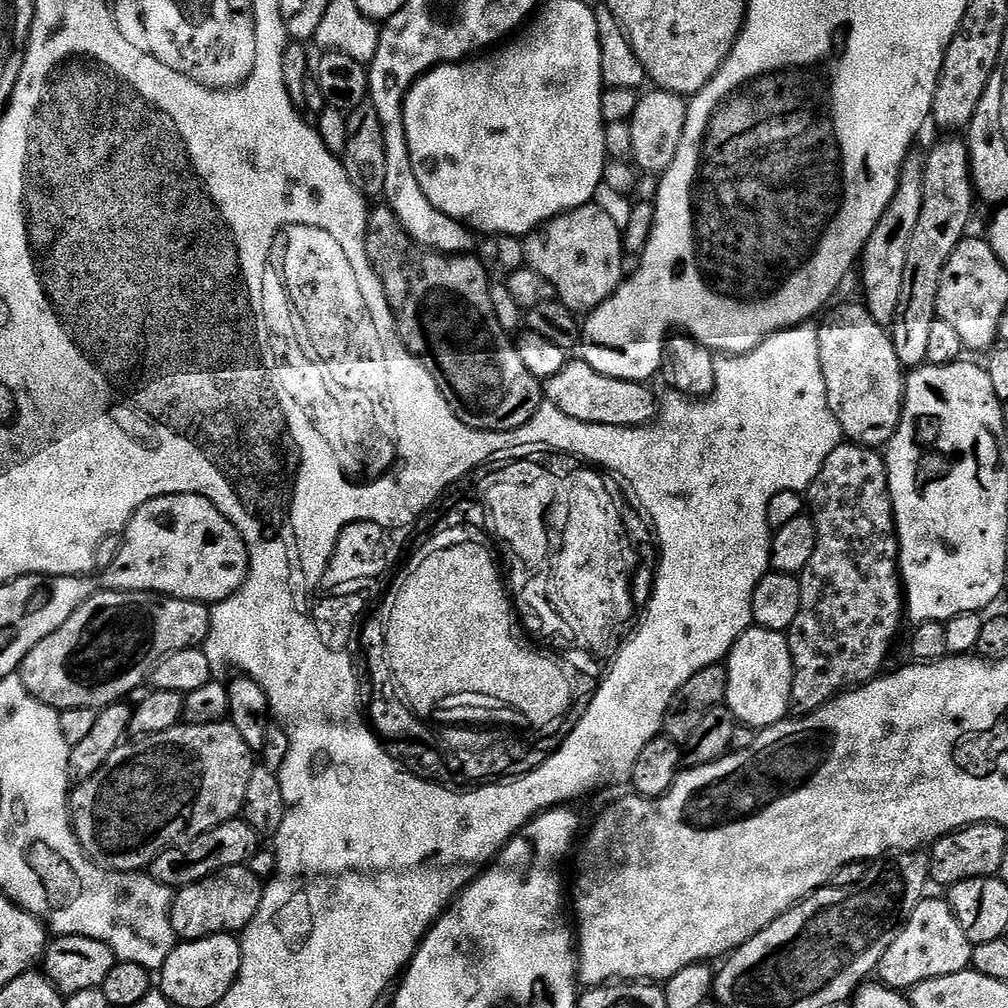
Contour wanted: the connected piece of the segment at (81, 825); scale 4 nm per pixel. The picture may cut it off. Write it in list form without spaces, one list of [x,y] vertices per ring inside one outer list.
[[[181,722],[174,725],[170,730],[162,730],[158,734],[150,734],[149,736],[137,735],[132,739],[118,745],[114,750],[114,754],[110,754],[110,758],[106,758],[106,762],[94,775],[79,781],[71,789],[68,801],[68,811],[72,817],[72,828],[76,831],[76,837],[82,846],[82,850],[93,862],[100,865],[101,868],[107,868],[109,872],[144,872],[162,850],[181,843],[185,838],[202,834],[222,822],[237,819],[244,810],[246,785],[250,783],[250,774],[254,767],[252,748],[246,746],[246,742],[242,742],[242,734],[238,734],[238,730],[230,722],[219,724],[186,724]]]

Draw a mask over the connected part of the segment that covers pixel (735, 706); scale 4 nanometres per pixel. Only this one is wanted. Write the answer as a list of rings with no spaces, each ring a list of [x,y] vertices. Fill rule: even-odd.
[[[755,626],[748,628],[728,651],[726,667],[726,706],[738,722],[759,730],[774,726],[789,715],[792,708],[794,662],[785,633]]]

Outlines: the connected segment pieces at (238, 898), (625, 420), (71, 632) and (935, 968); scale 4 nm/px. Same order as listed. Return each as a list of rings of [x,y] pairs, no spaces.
[[[247,866],[224,868],[213,876],[179,889],[172,902],[172,925],[181,941],[197,940],[219,932],[239,933],[258,914],[265,885]]]
[[[572,358],[554,378],[543,381],[542,396],[547,403],[558,406],[562,414],[570,414],[570,418],[578,418],[578,422],[590,422],[602,426],[626,426],[639,428],[651,424],[658,415],[658,396],[648,389],[647,383],[638,380],[610,378],[606,374],[598,374],[594,366],[590,366],[582,358]]]
[[[97,590],[90,599],[86,602],[82,602],[82,606],[78,606],[78,610],[74,610],[74,614],[70,614],[70,618],[66,618],[66,622],[62,622],[62,626],[58,626],[58,630],[54,630],[54,634],[42,638],[42,642],[38,642],[38,646],[34,646],[34,650],[30,650],[30,654],[26,654],[26,658],[20,663],[18,675],[20,681],[26,686],[28,695],[34,697],[34,699],[38,702],[42,702],[46,706],[57,710],[66,708],[95,708],[99,710],[105,708],[108,704],[114,704],[128,698],[128,695],[130,695],[143,680],[145,683],[145,681],[149,679],[152,669],[155,668],[165,656],[169,656],[171,652],[201,647],[204,643],[204,639],[210,634],[211,621],[211,607],[206,604],[201,604],[199,600],[183,600],[182,598],[174,598],[173,596],[162,596],[158,592],[113,592],[111,590]]]
[[[925,898],[914,911],[908,913],[901,929],[892,944],[886,950],[886,954],[880,960],[878,976],[889,988],[897,990],[911,990],[923,980],[929,980],[935,976],[945,976],[955,972],[963,972],[972,963],[972,950],[974,945],[969,942],[966,930],[962,930],[954,910],[949,906],[947,899],[931,900]]]

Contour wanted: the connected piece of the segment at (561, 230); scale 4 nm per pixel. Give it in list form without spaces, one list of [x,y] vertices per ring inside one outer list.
[[[595,202],[563,212],[561,216],[555,216],[553,220],[547,220],[545,224],[529,232],[524,240],[524,254],[527,267],[538,270],[542,278],[548,279],[554,285],[560,303],[580,314],[591,313],[593,308],[605,304],[615,294],[626,276],[626,271],[624,272],[626,253],[621,225],[616,216],[606,214],[606,210],[602,210]]]

